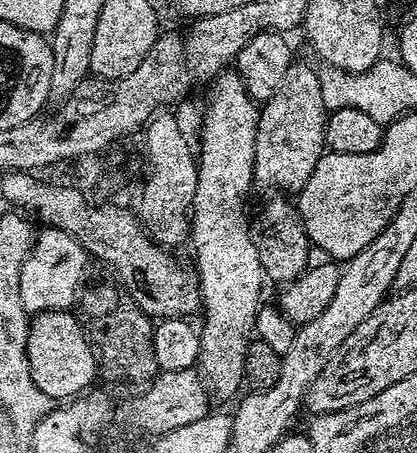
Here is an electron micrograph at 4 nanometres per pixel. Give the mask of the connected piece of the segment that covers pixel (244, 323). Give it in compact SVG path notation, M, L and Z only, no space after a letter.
M226 69L212 80L213 92L209 95L209 108L201 123L201 151L196 156L197 184L191 212L191 248L197 258L195 274L201 293L205 320L199 323L201 352L197 358L200 374L211 388L212 394L229 399L243 386L244 358L248 345L254 338L257 326L257 310L263 303L261 283L263 272L259 253L255 253L253 238L249 232L250 216L245 216L245 194L254 186L253 162L255 161L255 133L259 125L259 107L247 93L236 70Z

